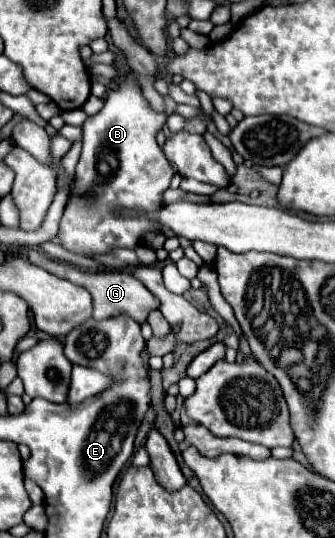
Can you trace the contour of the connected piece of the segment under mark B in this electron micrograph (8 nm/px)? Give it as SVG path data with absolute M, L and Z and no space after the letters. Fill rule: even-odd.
M128 78L128 80L124 80L124 84L118 86L116 92L108 92L108 96L104 100L104 108L96 116L90 116L82 126L84 146L82 146L80 160L76 164L74 190L70 190L68 204L64 208L64 214L60 220L60 230L58 230L62 248L66 248L74 254L94 258L94 256L104 256L116 248L136 248L142 242L142 236L148 232L160 232L168 238L174 236L174 234L170 234L170 230L162 230L162 226L154 226L154 222L150 222L150 218L142 218L142 214L122 216L116 212L118 208L132 210L132 212L134 212L134 208L138 208L138 210L146 212L146 210L160 210L164 206L162 194L168 190L170 180L174 176L170 162L166 160L160 146L156 144L156 132L162 128L164 122L166 122L166 116L150 110L148 102L142 98L140 86L134 80ZM100 162L106 162L110 166L110 174L106 178L100 176L100 172L98 172Z

